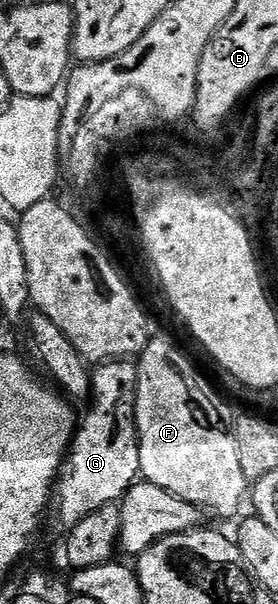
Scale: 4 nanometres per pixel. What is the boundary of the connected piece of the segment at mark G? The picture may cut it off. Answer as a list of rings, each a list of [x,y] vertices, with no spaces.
[[[132,361],[101,363],[92,371],[88,412],[79,420],[72,448],[54,488],[56,519],[70,529],[94,509],[119,504],[133,483],[141,478],[140,441],[136,438],[136,390],[138,367]]]

